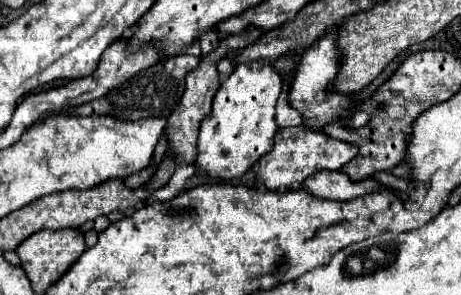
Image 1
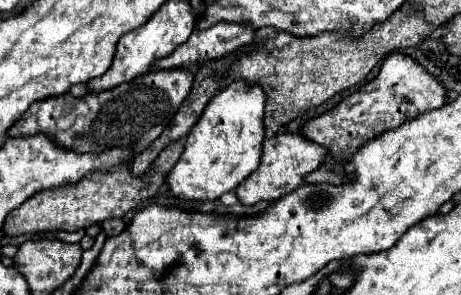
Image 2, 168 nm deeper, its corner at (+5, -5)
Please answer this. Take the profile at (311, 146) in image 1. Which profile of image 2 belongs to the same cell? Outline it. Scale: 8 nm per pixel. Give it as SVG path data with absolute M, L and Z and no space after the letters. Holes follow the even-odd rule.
M289 132L275 134L267 140L263 140L263 154L261 154L259 168L237 186L235 194L241 200L241 204L247 204L247 206L253 206L261 200L273 202L279 196L299 188L303 184L303 178L323 162L325 154L327 154L327 150L323 146L305 140L301 134L289 134Z

